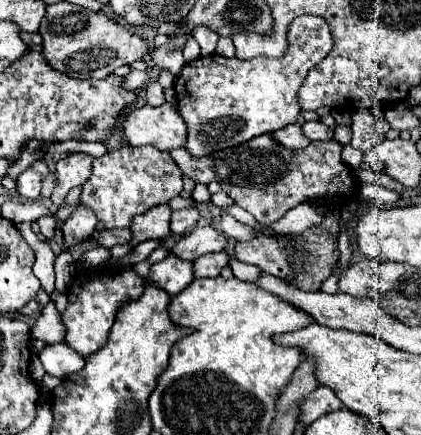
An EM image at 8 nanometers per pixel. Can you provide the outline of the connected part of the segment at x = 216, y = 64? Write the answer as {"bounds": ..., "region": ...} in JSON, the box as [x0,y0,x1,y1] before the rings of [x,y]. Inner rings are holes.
{"bounds":[176,16,334,156],"region":[[[298,16],[288,32],[290,50],[284,58],[238,60],[220,54],[200,56],[184,66],[176,78],[178,110],[188,126],[186,150],[192,156],[206,156],[222,148],[248,142],[266,132],[276,132],[294,124],[300,116],[298,90],[302,88],[310,68],[322,62],[330,52],[334,36],[322,16]]]}

